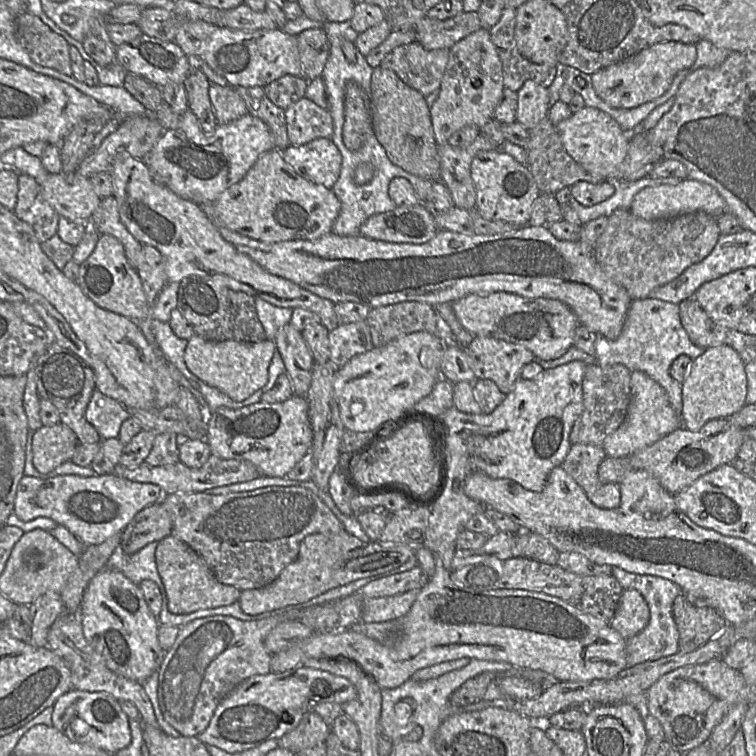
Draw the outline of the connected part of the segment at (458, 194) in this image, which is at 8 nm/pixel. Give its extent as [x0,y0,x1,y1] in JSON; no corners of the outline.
[438,134,497,210]

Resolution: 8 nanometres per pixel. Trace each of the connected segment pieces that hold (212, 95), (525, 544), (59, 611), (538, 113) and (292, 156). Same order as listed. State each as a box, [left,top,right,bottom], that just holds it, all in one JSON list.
[[209,83,248,125],[514,530,559,565],[28,592,64,647],[516,80,550,130],[282,138,342,188]]

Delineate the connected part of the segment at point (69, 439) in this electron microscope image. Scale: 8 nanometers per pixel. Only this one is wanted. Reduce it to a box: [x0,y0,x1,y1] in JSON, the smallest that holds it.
[31,422,78,474]

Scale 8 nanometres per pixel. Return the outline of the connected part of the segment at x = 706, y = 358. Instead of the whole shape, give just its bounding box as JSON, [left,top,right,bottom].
[682,344,748,430]

